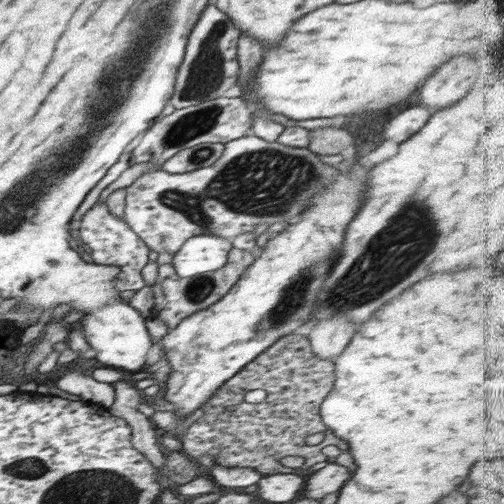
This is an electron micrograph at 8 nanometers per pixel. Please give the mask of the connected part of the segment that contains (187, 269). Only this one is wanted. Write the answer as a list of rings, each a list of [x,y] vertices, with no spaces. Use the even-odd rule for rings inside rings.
[[[199,234],[189,238],[173,254],[171,265],[180,278],[196,278],[205,272],[222,269],[232,248],[227,238]]]

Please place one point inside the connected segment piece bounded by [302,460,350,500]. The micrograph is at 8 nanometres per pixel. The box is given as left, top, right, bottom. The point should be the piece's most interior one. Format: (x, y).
(332, 477)

